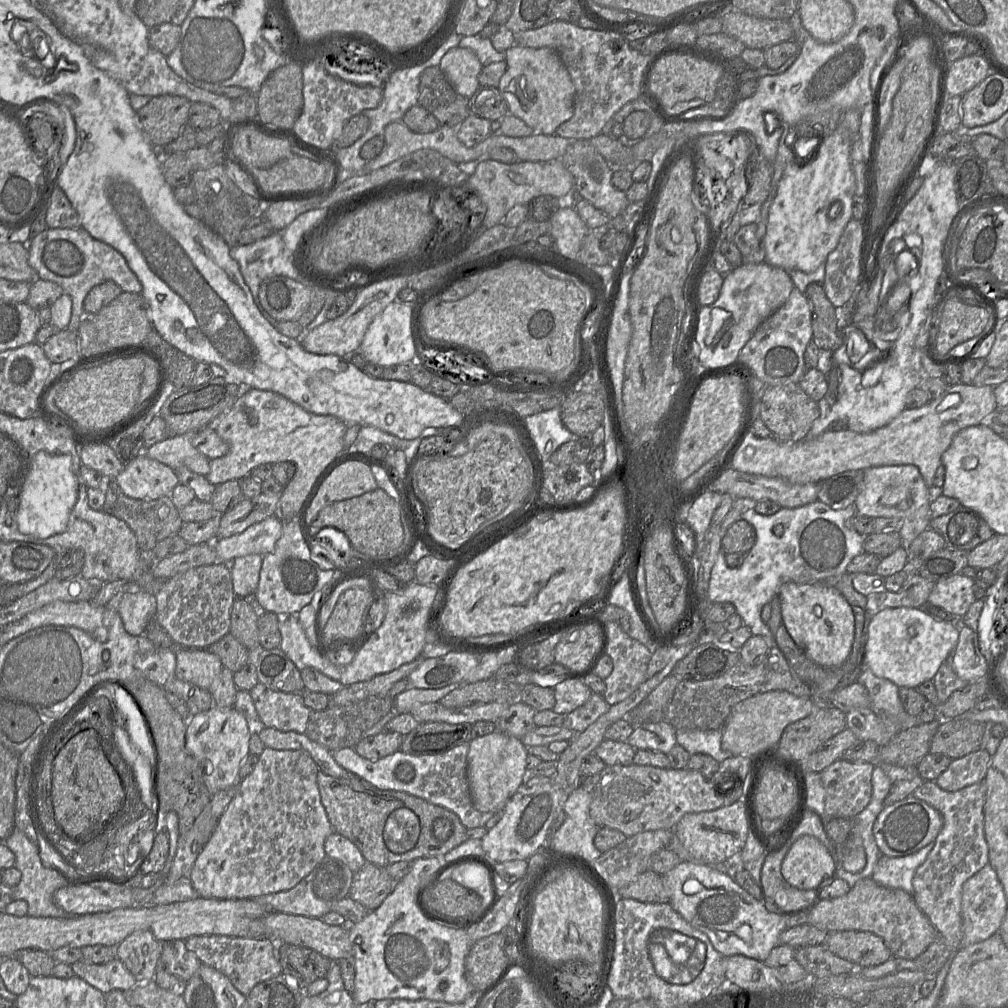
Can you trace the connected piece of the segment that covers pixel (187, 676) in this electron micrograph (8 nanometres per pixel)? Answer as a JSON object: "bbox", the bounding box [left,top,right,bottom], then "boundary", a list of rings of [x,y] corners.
{"bbox":[175,648,223,689],"boundary":[[[178,648],[175,657],[175,677],[203,689],[210,688],[223,668],[219,657],[207,649]]]}

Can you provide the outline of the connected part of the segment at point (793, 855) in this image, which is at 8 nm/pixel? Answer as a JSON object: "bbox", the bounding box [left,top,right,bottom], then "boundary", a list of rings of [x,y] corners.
{"bbox":[781,837,836,890],"boundary":[[[799,837],[789,848],[781,864],[784,879],[792,886],[810,890],[829,885],[836,865],[826,846],[816,837]]]}

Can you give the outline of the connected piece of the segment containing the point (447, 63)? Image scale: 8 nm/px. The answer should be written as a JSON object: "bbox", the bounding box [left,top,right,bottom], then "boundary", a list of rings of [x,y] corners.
{"bbox":[440,48,483,98],"boundary":[[[451,48],[441,59],[440,69],[460,95],[471,98],[480,87],[478,77],[483,65],[469,48]]]}

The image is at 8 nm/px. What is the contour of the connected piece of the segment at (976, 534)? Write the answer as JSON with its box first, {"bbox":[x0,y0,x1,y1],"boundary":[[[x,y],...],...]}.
{"bbox":[930,506,995,551],"boundary":[[[960,506],[957,510],[931,518],[930,528],[941,534],[947,548],[970,551],[995,535],[976,511]]]}

